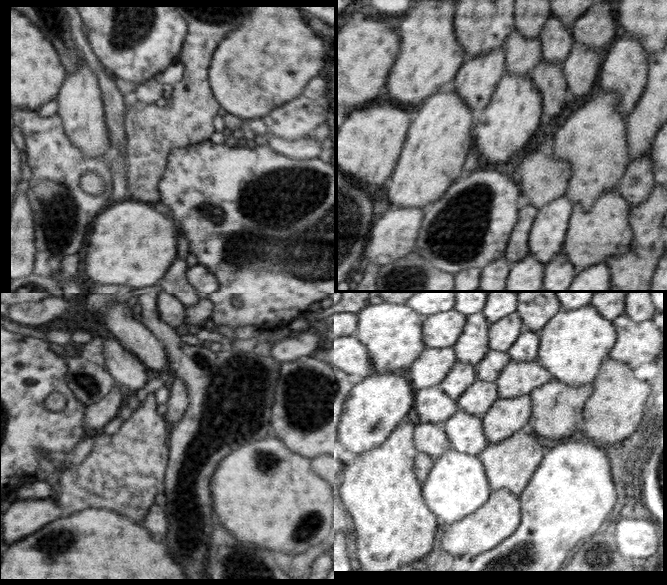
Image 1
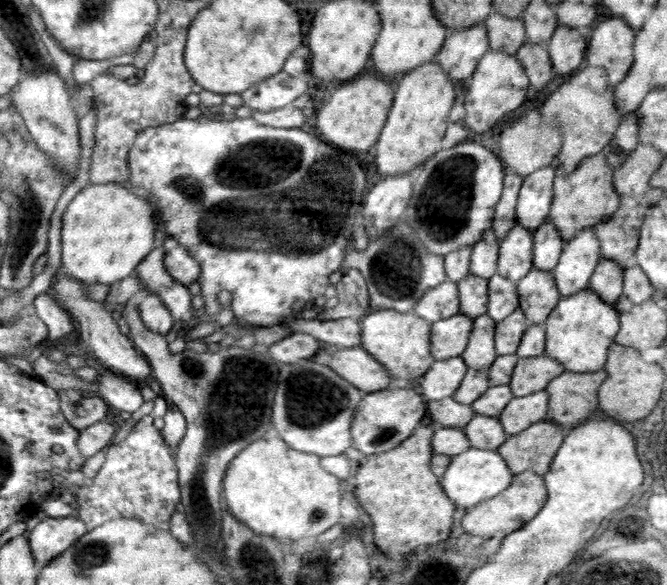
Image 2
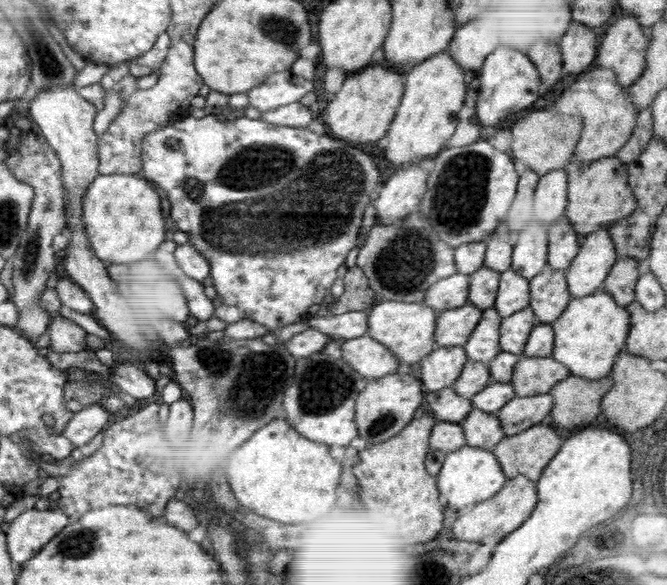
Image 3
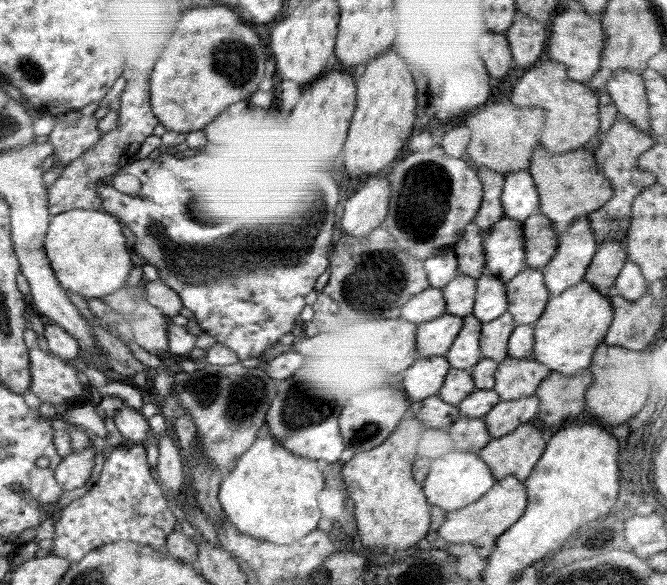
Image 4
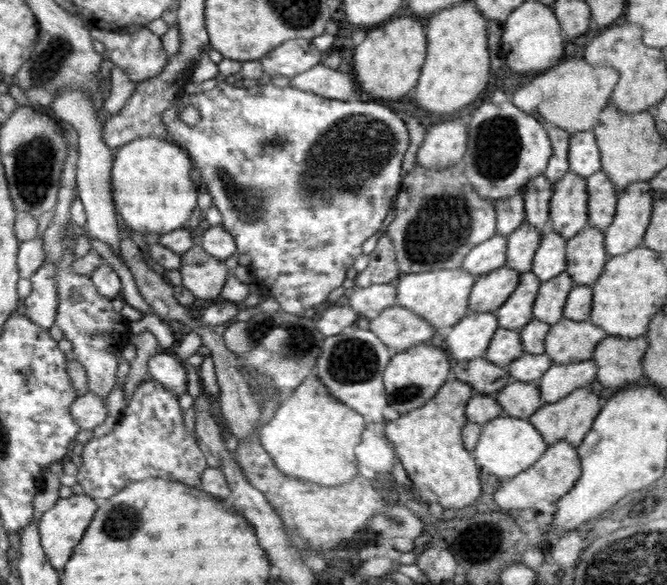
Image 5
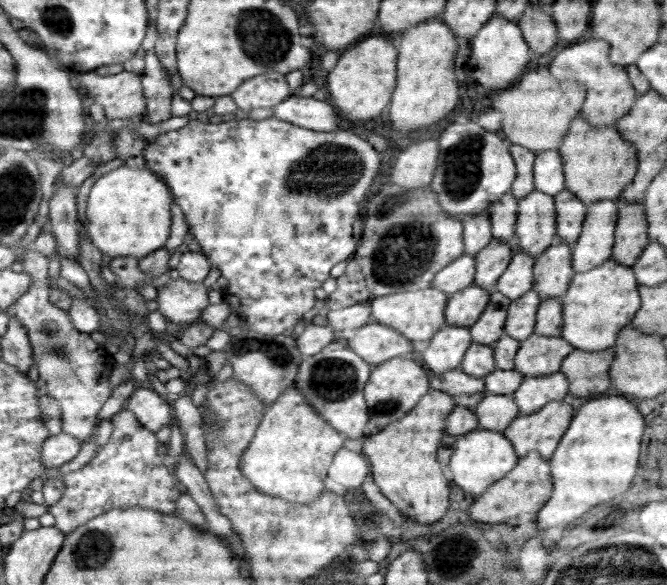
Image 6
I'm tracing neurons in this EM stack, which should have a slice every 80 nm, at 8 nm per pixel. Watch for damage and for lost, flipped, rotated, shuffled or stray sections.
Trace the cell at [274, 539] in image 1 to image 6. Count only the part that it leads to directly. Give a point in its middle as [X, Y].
[293, 449]

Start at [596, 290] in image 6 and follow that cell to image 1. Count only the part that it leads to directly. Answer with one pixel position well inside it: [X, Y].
[577, 341]

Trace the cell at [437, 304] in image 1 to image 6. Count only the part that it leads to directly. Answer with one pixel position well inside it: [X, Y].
[462, 274]

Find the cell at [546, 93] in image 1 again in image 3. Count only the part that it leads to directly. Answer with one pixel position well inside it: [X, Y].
[546, 55]

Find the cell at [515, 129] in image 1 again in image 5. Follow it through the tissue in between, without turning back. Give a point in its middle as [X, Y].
[532, 39]

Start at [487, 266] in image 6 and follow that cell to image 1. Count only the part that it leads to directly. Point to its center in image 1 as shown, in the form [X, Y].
[471, 301]

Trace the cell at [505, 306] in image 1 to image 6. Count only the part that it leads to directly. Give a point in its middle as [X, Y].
[518, 280]

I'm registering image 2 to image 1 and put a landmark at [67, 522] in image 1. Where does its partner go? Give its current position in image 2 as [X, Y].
[96, 536]

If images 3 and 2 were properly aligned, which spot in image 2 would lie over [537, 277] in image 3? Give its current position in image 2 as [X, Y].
[527, 274]

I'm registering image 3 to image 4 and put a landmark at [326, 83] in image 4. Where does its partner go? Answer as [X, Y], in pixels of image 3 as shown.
[374, 67]

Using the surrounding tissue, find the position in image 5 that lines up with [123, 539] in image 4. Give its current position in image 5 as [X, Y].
[155, 478]

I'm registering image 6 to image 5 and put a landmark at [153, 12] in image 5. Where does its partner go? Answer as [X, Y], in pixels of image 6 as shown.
[128, 53]

